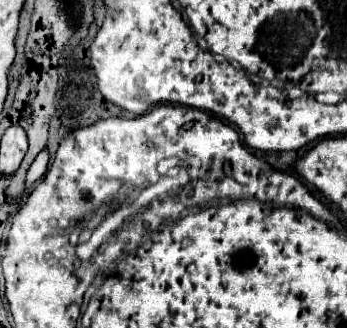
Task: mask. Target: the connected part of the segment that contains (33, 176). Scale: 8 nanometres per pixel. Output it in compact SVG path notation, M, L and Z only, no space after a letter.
M44 149L34 161L32 161L32 165L30 165L30 169L28 169L28 173L26 173L26 187L30 187L32 183L36 183L42 175L44 175L44 171L46 171L46 165L48 165L48 151Z

